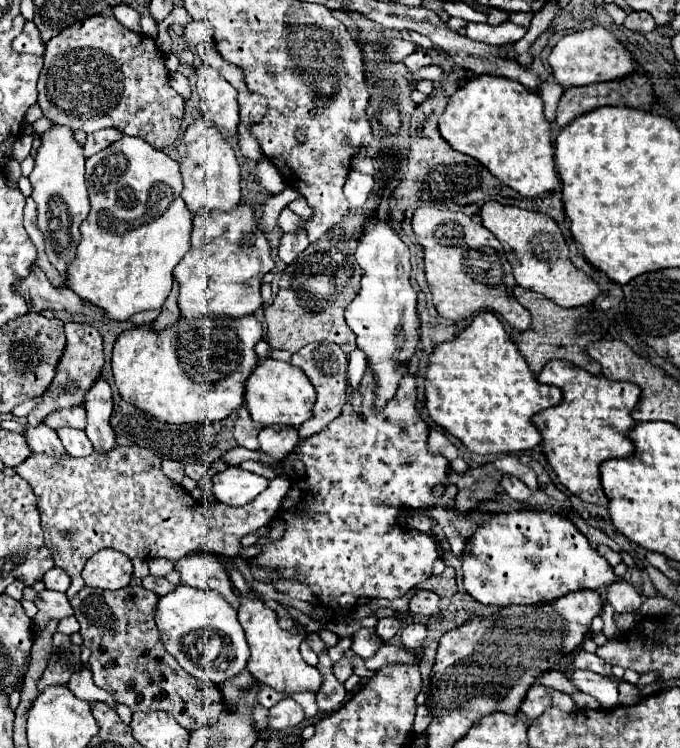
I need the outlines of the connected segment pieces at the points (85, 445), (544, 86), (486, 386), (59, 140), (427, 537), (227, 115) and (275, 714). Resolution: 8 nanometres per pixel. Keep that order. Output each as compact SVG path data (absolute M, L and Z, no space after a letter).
M59 428L57 430L59 440L63 442L67 454L71 456L87 456L93 452L93 444L89 442L85 430L77 430L77 428Z
M547 78L547 80L543 80L541 86L539 86L539 94L541 94L543 102L545 102L545 118L547 118L549 122L553 122L553 120L555 120L557 102L559 102L559 96L563 94L563 88L561 88L557 82L553 82L551 78Z
M479 312L471 326L467 326L451 342L439 344L431 358L425 380L425 400L429 416L435 424L457 436L475 454L511 454L531 450L541 444L541 434L533 424L533 416L541 410L557 406L563 402L563 392L557 386L537 382L535 374L529 370L525 358L511 342L503 328L503 322L493 312Z
M51 126L41 136L43 144L35 156L35 168L29 174L33 186L33 200L37 202L37 226L45 236L45 252L49 262L59 274L67 274L69 264L77 256L77 246L81 242L79 226L89 214L89 196L85 186L85 156L81 146L73 138L71 128Z
M365 370L365 376L359 384L359 394L363 396L363 412L357 414L351 406L351 400L343 406L341 414L327 424L319 434L303 438L295 450L293 458L305 464L305 474L299 478L303 482L301 498L305 504L297 506L297 512L279 510L277 516L285 524L285 532L279 540L269 542L271 526L259 528L259 556L253 556L249 566L255 570L273 570L281 578L299 580L309 586L313 596L323 608L333 610L333 614L347 616L351 606L357 604L359 598L401 598L413 586L427 580L431 576L435 560L439 560L439 546L431 534L411 530L401 524L403 508L423 508L427 514L435 504L431 496L431 488L435 484L447 484L449 460L441 454L431 454L427 446L429 426L417 414L417 386L415 374L407 372L397 388L397 394L385 404L385 408L377 408L375 402L375 374L373 370Z
M207 64L197 68L197 90L201 96L201 110L205 116L227 136L239 136L239 104L237 104L237 90L219 76Z
M285 698L279 704L275 704L273 708L269 708L267 724L271 730L285 730L285 728L299 726L303 722L303 718L305 718L303 708L293 698Z

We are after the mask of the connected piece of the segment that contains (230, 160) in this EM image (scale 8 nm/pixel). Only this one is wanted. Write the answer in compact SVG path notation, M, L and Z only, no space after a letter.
M195 112L195 122L187 128L177 150L181 154L181 174L185 186L181 198L185 200L191 214L199 214L199 210L203 208L231 212L239 206L241 174L235 152L223 138L223 134L215 130L215 126L211 126L211 122L207 122L207 118L203 118L201 112Z

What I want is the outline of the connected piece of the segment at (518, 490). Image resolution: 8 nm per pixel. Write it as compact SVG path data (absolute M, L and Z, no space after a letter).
M505 474L505 476L501 478L501 486L503 486L503 490L505 490L513 500L519 500L519 502L525 502L525 500L529 498L529 494L531 494L531 490L529 490L519 478L515 478L515 476L511 476L511 474Z

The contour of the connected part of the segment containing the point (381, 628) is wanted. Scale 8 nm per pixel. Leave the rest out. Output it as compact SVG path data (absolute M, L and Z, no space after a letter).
M379 618L377 626L375 626L375 632L383 642L393 640L399 630L401 630L401 624L397 618Z

